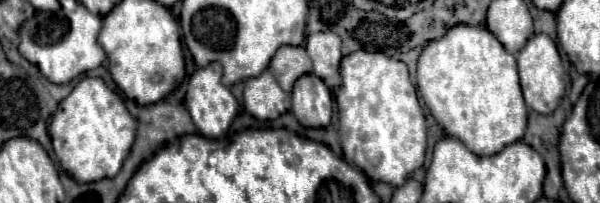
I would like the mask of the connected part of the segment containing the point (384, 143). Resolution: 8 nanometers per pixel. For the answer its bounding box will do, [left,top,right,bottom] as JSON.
[336,51,426,187]

